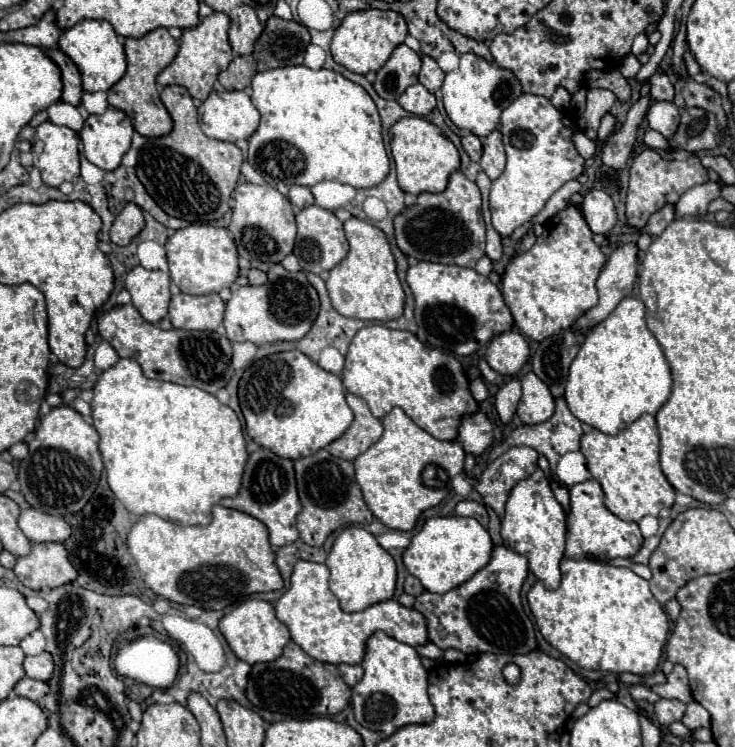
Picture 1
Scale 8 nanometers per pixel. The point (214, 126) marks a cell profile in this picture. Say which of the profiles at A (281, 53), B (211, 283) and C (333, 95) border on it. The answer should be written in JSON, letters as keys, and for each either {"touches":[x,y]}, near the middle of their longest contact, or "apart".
{"A":{"touches":[233,90]},"B":"apart","C":{"touches":[259,115]}}

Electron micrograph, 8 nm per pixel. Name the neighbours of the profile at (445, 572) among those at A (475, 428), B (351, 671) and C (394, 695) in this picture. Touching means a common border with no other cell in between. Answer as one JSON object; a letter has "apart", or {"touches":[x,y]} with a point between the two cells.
{"A":"apart","B":"apart","C":"apart"}

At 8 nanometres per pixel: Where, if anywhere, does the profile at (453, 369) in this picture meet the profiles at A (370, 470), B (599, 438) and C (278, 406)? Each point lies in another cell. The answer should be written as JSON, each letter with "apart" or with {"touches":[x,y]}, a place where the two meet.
{"A":{"touches":[417,424]},"B":"apart","C":{"touches":[342,383]}}

